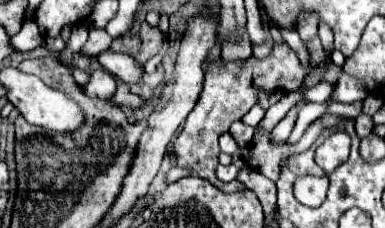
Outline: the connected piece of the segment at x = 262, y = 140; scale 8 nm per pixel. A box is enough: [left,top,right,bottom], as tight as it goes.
[250,131,292,179]

